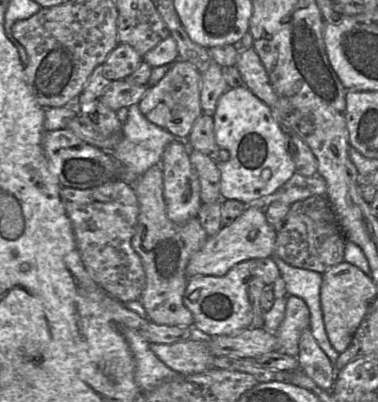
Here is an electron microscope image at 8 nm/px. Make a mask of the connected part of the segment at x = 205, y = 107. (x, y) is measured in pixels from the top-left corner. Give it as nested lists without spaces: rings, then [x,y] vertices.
[[[213,60],[201,73],[200,104],[203,113],[213,116],[219,97],[228,89],[223,68]]]

